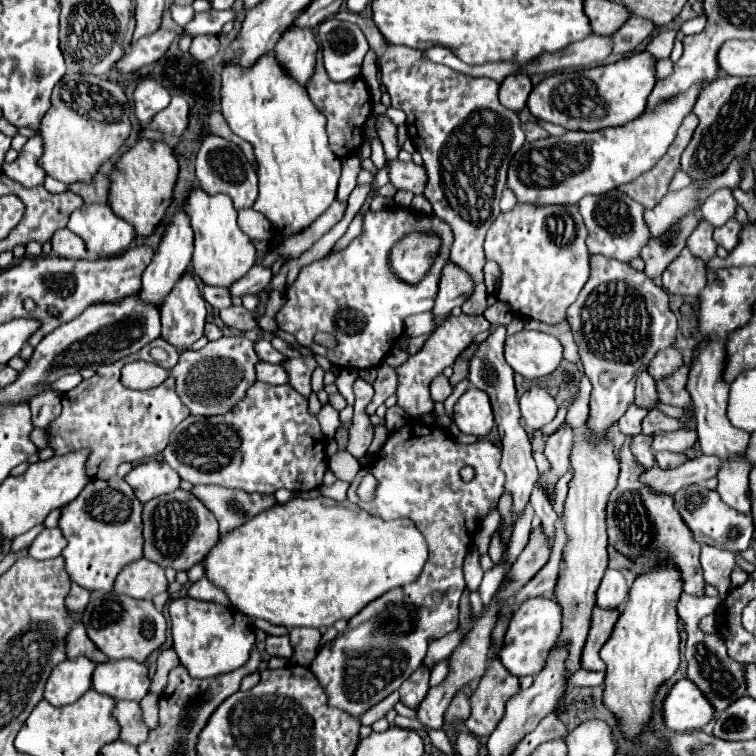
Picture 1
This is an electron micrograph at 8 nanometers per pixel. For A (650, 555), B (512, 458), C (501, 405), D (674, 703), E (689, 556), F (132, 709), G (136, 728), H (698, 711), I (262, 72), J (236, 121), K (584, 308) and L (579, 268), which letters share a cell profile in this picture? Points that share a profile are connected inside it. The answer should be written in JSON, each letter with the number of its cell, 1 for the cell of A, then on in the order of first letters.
{"A":1,"B":2,"C":2,"D":3,"E":1,"F":4,"G":4,"H":3,"I":5,"J":5,"K":6,"L":7}

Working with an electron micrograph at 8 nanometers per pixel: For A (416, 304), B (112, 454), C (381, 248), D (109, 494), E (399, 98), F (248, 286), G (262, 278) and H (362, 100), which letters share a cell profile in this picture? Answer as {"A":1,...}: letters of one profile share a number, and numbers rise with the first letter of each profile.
{"A":1,"B":2,"C":1,"D":3,"E":4,"F":5,"G":5,"H":6}

